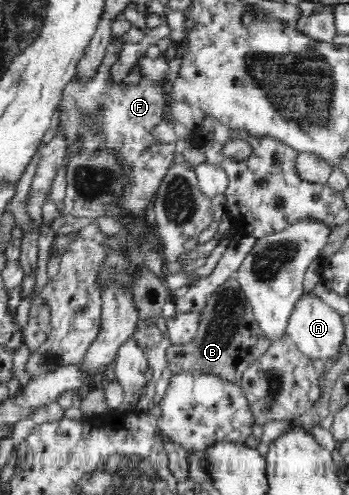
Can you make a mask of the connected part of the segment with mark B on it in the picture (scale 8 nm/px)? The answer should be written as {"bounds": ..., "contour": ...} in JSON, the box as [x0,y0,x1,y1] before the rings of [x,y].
{"bounds":[166,276,272,383],"contour":[[[235,276],[212,294],[208,304],[198,315],[201,317],[201,323],[196,337],[188,343],[173,346],[166,352],[173,375],[188,371],[210,373],[239,383],[248,367],[260,359],[272,345],[272,338],[262,330],[262,326],[255,319],[252,305]]]}

